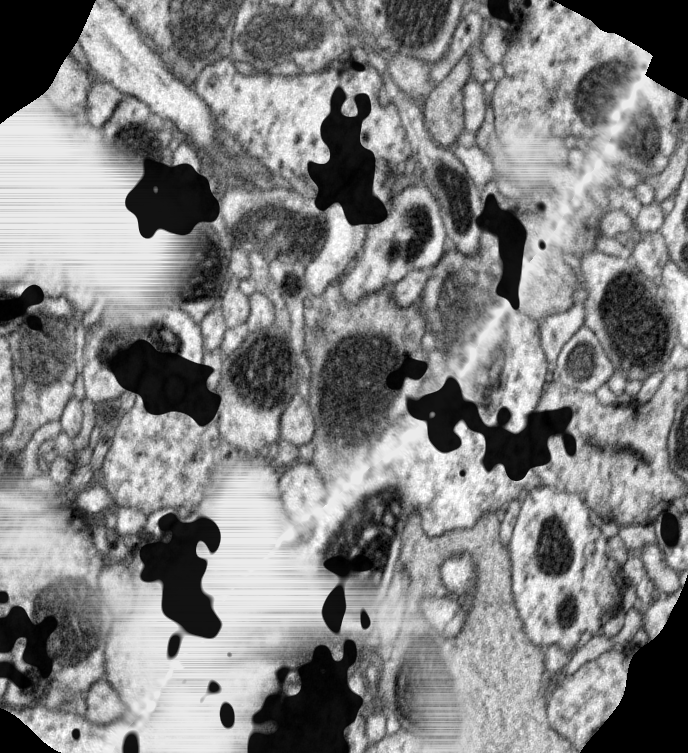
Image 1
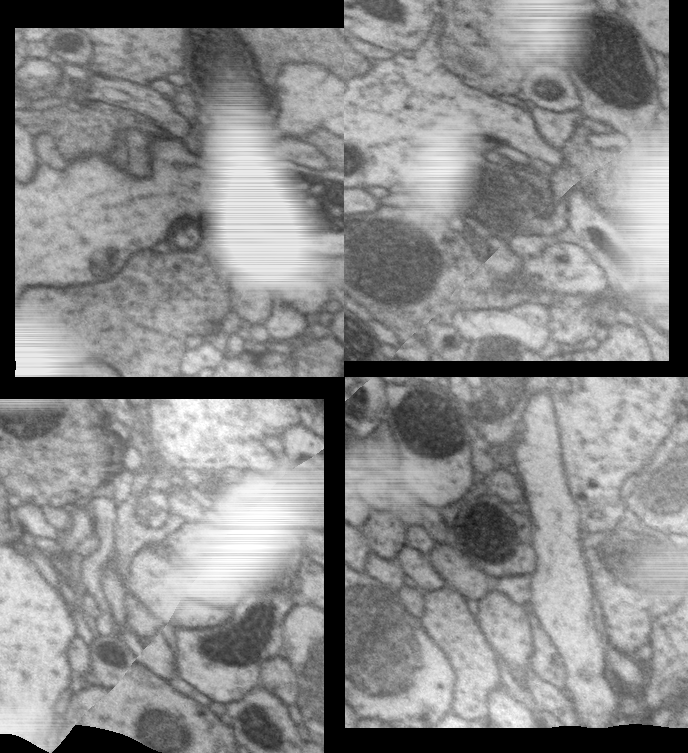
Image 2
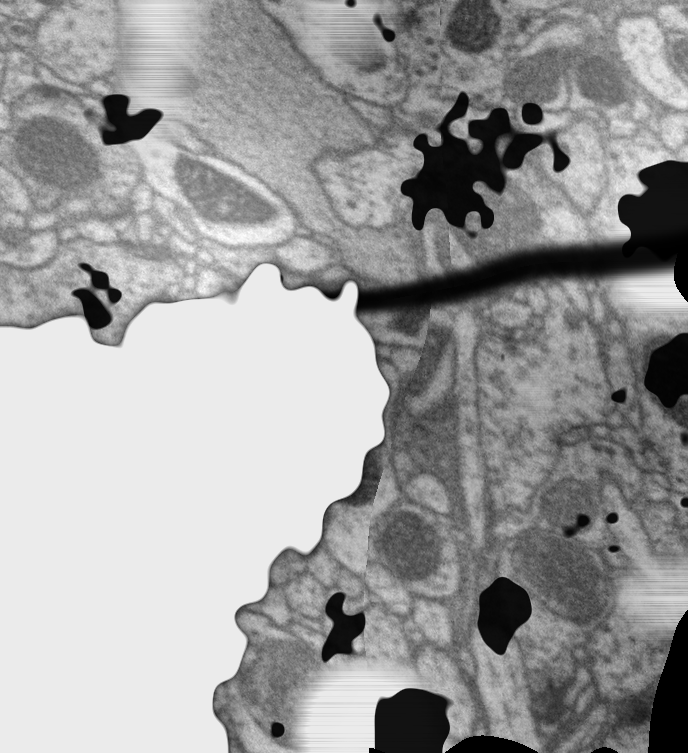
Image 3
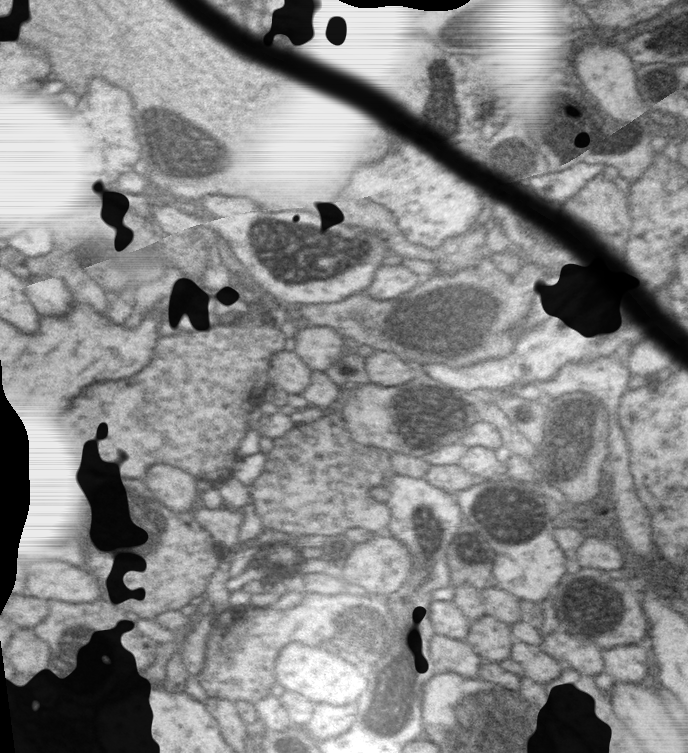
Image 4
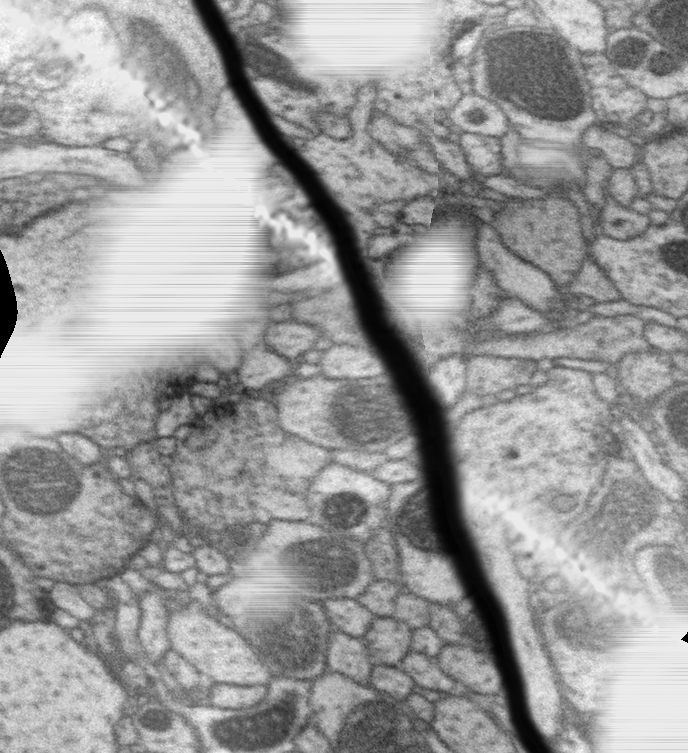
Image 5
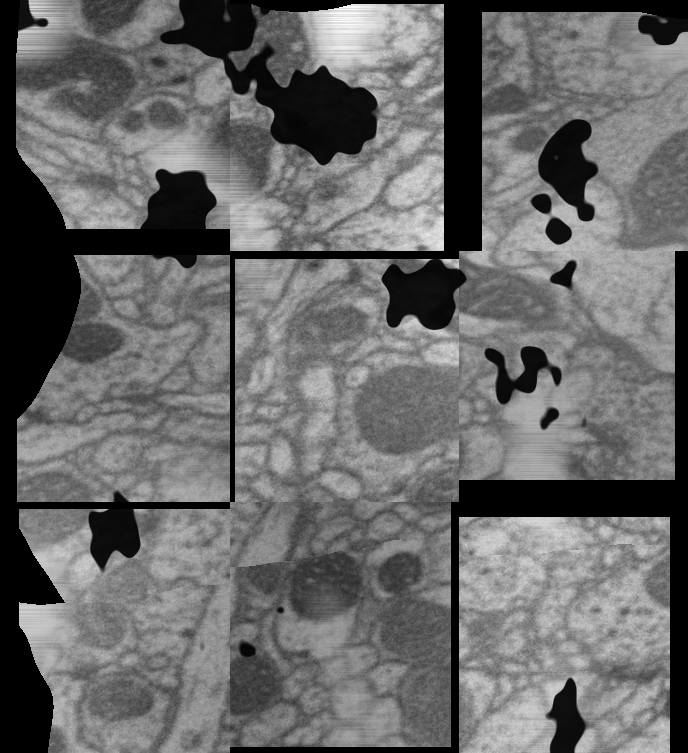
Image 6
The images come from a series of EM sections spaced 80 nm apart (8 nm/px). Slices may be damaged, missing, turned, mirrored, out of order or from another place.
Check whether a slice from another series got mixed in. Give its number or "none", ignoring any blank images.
none

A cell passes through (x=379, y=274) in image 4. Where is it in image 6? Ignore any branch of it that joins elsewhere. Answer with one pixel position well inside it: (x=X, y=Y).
(x=451, y=354)

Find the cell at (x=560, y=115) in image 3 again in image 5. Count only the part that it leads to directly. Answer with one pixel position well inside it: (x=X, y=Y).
(x=483, y=153)

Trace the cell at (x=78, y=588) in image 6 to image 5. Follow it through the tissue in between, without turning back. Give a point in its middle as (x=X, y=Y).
(x=666, y=480)

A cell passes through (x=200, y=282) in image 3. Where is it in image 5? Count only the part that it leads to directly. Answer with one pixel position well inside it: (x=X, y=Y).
(x=293, y=339)

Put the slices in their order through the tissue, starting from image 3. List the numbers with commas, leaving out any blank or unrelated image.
3, 4, 1, 2, 5, 6

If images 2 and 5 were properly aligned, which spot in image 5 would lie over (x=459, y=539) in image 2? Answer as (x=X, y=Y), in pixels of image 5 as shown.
(x=474, y=640)

